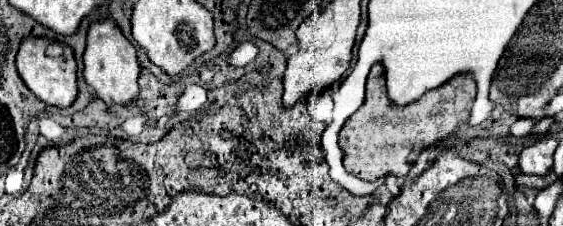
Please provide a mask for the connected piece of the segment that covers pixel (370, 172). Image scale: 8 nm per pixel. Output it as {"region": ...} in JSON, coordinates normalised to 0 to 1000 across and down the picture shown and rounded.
{"region":[[[666,283],[659,327],[655,327],[655,354],[652,354],[652,434],[645,451],[645,469],[613,540],[613,558],[606,566],[602,584],[602,646],[609,664],[609,735],[616,761],[631,770],[634,788],[641,796],[655,796],[655,805],[666,805],[687,770],[698,770],[698,779],[723,779],[741,681],[755,655],[762,655],[766,637],[794,611],[794,602],[805,602],[812,584],[812,566],[833,531],[833,496],[837,496],[837,469],[840,469],[840,442],[844,442],[844,398],[847,398],[847,372],[840,354],[837,327],[815,327],[812,345],[798,354],[790,381],[780,381],[773,398],[762,398],[758,416],[751,416],[744,442],[709,478],[709,469],[694,469],[694,451],[687,442],[687,407],[677,389],[684,381],[684,345],[680,345],[680,292],[677,283]]]}

